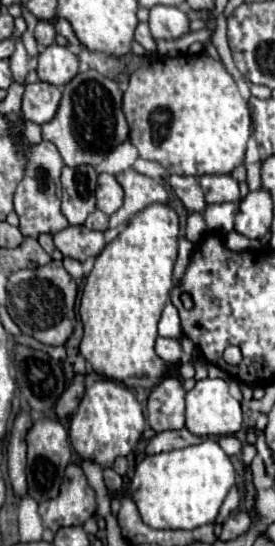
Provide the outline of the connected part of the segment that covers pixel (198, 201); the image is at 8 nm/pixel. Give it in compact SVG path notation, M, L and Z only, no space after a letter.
M172 174L167 181L191 213L193 211L199 211L199 213L205 211L207 203L203 199L203 191L199 189L199 181L195 177L181 177L181 175Z

